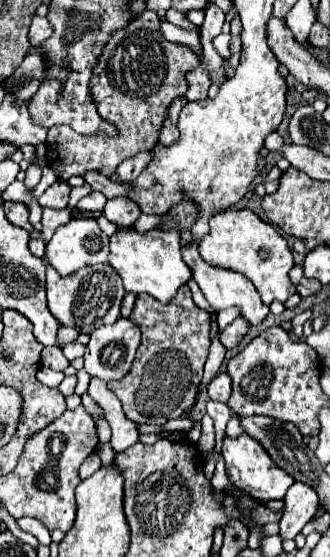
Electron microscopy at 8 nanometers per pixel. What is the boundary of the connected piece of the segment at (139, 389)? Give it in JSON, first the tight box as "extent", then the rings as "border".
{"extent":[108,286,210,426],"border":[[[182,286],[168,304],[160,304],[150,294],[138,294],[130,320],[140,326],[142,342],[130,372],[122,380],[110,382],[108,388],[122,402],[128,420],[162,426],[186,414],[196,402],[210,348],[210,314],[200,310],[192,302],[190,288]]]}

